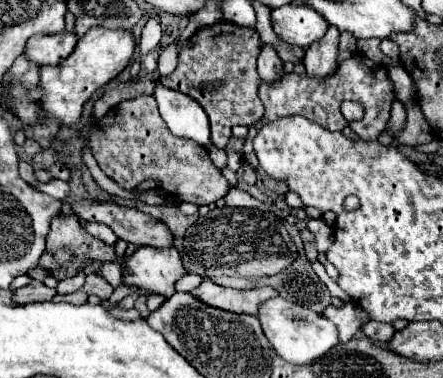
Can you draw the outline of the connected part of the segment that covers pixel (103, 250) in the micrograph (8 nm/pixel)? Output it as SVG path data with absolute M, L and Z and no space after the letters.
M57 215L55 219L51 219L51 229L47 235L47 251L39 259L39 267L45 269L51 277L55 277L55 271L59 269L59 265L53 259L53 251L61 247L69 247L75 253L73 261L69 263L71 277L79 273L79 269L83 267L83 259L89 259L91 263L109 261L109 245L107 243L103 245L93 235L87 235L87 231L83 231L75 215Z

